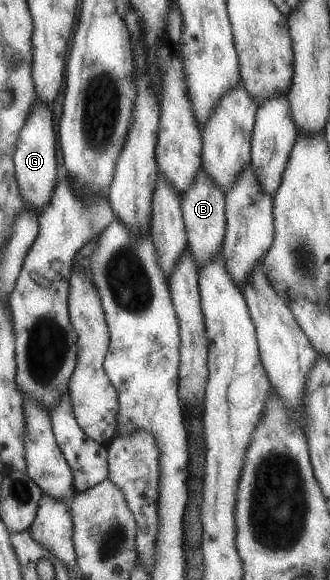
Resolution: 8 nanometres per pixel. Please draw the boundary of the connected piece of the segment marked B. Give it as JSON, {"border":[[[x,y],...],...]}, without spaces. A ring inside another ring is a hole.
{"border":[[[200,169],[194,182],[181,194],[180,208],[185,226],[186,247],[199,269],[199,266],[209,263],[221,251],[224,236],[224,195]]]}

